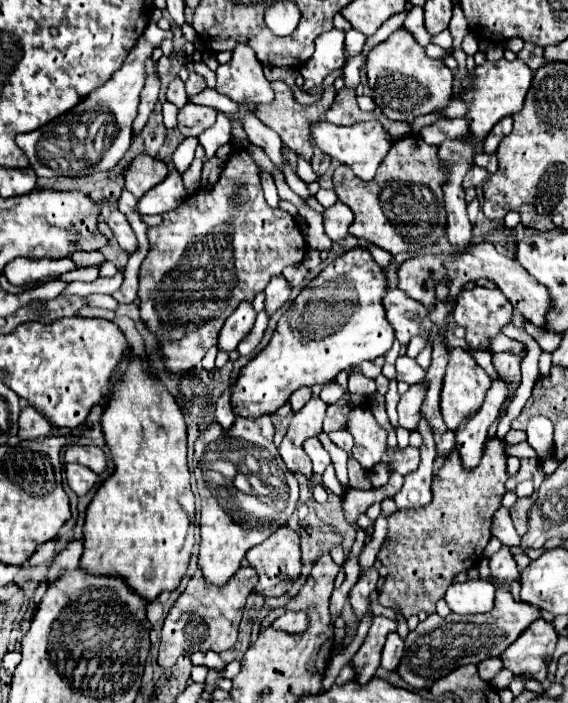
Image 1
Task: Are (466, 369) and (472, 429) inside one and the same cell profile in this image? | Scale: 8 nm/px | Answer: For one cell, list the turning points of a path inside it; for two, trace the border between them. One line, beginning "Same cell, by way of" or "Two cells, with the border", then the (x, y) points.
Two cells, with the border (456, 433), (470, 417), (473, 417), (473, 414), (477, 413), (477, 410), (481, 409), (488, 389)

